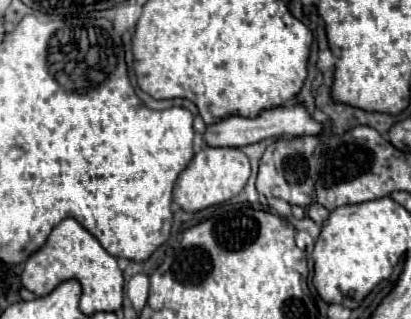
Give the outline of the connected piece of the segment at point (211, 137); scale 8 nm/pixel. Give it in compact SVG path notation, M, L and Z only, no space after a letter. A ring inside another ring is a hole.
M290 105L288 107L276 107L262 111L256 119L246 119L246 117L226 117L216 125L210 125L208 131L204 133L204 141L208 147L244 147L250 143L258 143L262 139L274 137L274 135L318 135L322 131L322 125L314 121L304 105Z

